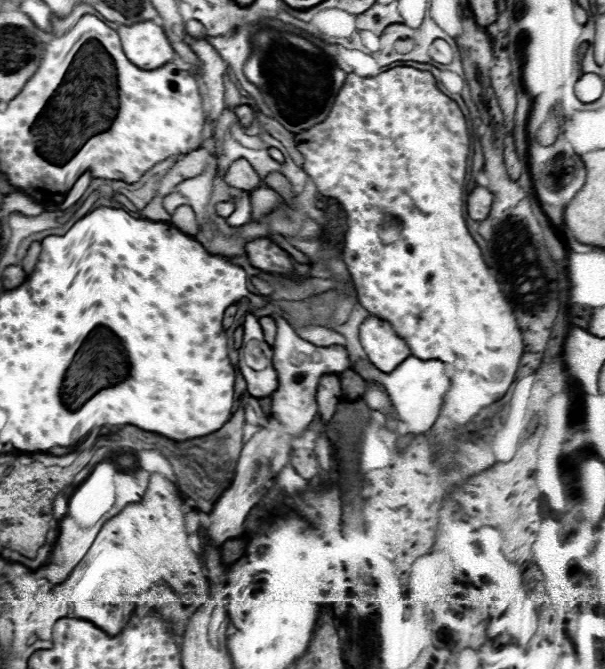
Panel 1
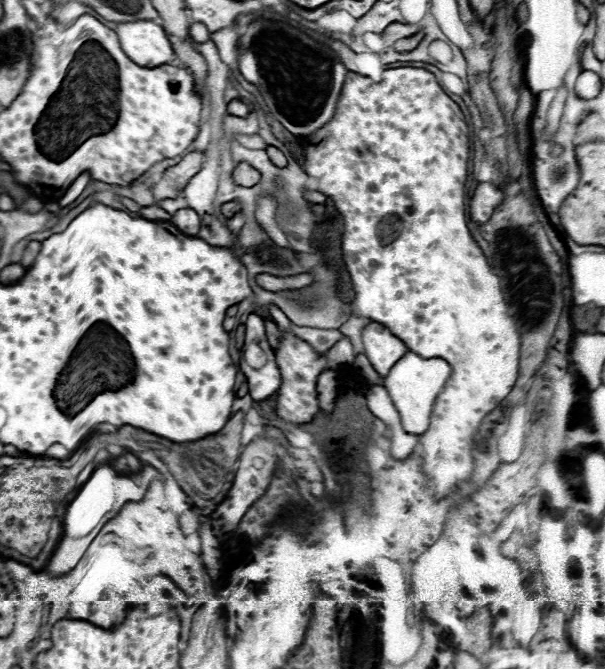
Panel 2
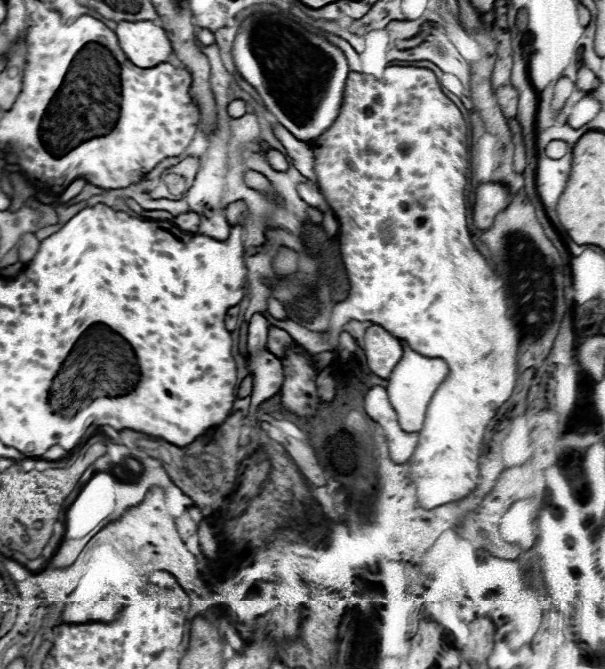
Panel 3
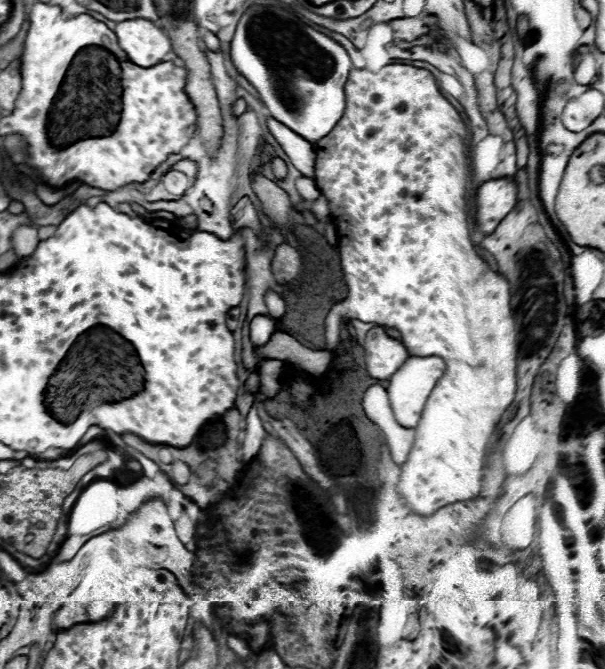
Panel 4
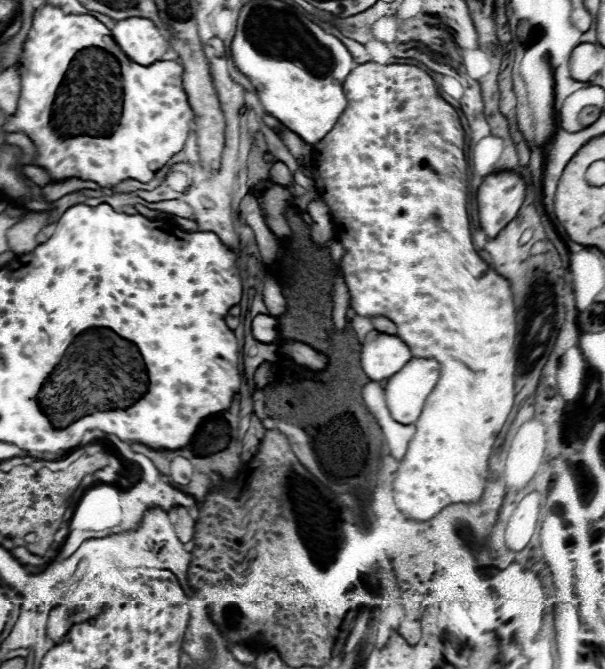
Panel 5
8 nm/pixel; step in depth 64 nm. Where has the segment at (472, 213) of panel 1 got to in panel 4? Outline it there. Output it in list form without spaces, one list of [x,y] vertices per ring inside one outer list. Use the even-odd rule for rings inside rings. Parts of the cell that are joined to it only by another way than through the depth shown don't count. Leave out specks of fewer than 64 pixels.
[[[510,178],[484,182],[476,192],[476,226],[490,234],[516,204],[516,184]]]

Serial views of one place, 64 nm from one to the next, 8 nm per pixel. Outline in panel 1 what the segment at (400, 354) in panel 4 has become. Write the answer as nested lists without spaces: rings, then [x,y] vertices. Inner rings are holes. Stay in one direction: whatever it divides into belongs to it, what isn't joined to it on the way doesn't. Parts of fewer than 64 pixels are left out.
[[[368,316],[360,326],[360,342],[368,354],[368,360],[380,372],[392,372],[408,356],[408,344],[392,330],[388,322],[376,316]]]

